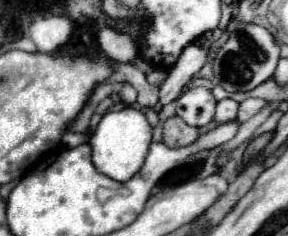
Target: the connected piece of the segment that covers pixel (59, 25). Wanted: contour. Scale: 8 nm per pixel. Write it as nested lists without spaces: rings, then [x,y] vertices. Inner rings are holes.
[[[51,16],[31,24],[29,38],[39,52],[55,52],[69,42],[73,34],[73,22],[65,16]]]

